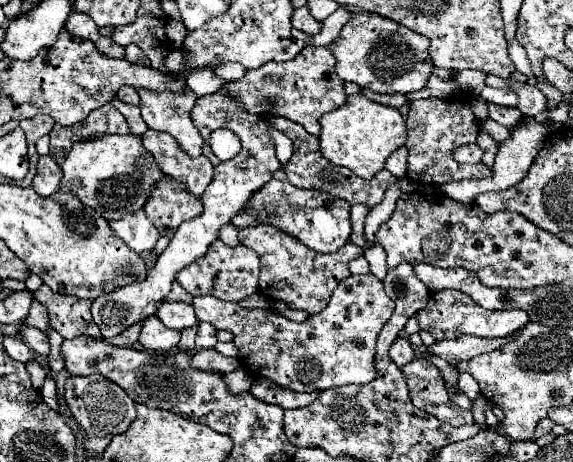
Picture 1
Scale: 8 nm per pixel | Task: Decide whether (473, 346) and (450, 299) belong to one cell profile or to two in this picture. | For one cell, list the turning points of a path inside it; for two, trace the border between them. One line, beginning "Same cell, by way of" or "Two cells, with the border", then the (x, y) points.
Two cells, with the border (436, 341), (450, 340), (453, 338), (459, 338), (459, 336), (464, 335), (478, 336), (484, 339), (495, 339), (518, 333)

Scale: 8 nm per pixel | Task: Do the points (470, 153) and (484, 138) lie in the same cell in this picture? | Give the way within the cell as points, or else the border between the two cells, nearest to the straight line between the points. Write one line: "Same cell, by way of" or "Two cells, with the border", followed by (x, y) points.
Two cells, with the border (476, 142), (483, 150), (483, 159), (481, 160), (481, 163)

